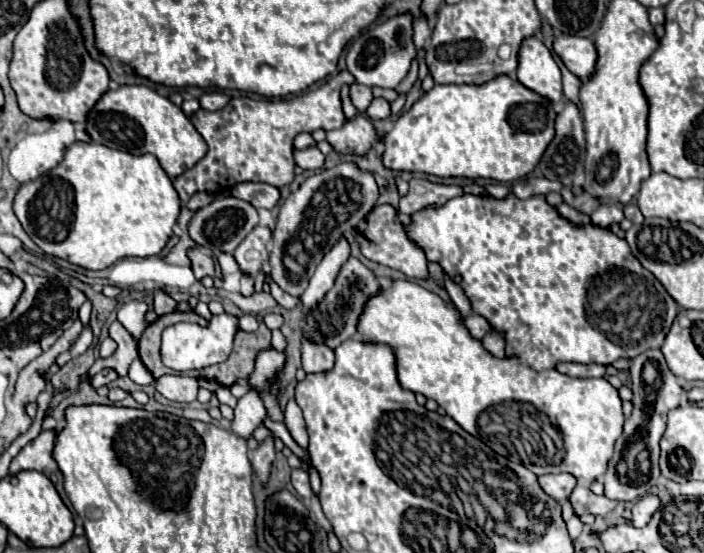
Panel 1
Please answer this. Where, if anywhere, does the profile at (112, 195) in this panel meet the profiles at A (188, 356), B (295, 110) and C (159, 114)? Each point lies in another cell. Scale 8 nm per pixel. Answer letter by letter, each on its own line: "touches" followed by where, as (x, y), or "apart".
A: apart
B: touches (176, 190)
C: touches (135, 154)

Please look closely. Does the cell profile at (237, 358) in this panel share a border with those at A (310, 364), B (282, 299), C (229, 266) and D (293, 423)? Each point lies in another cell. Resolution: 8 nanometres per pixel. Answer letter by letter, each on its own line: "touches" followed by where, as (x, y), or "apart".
A: apart
B: apart
C: apart
D: apart

